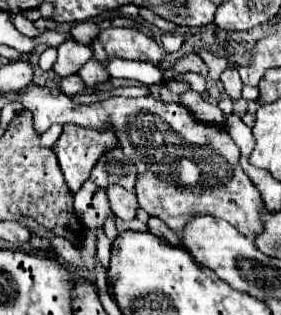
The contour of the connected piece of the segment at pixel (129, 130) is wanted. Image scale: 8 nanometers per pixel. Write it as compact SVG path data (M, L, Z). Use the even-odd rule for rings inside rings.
M27 88L17 94L25 110L33 112L35 130L45 132L53 124L77 124L101 128L111 124L119 146L139 168L137 198L139 206L161 218L171 230L179 232L191 216L209 214L233 224L243 236L253 240L261 230L259 210L263 200L239 166L239 146L223 126L201 124L181 104L163 104L151 96L143 98L107 98L103 102L81 106L59 88Z

